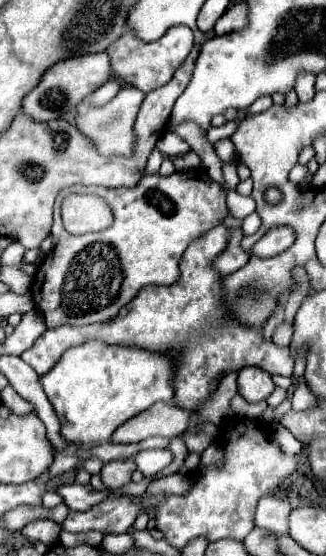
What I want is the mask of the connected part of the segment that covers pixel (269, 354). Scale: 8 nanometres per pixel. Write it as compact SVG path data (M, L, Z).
M224 225L214 227L188 245L180 261L178 283L168 287L144 287L114 319L106 323L46 329L34 343L34 349L22 353L22 359L30 363L38 375L44 375L58 363L66 349L92 339L100 339L106 345L130 345L162 355L166 351L174 351L178 353L172 377L176 403L188 411L196 411L202 405L202 401L222 379L222 373L226 375L246 365L256 365L272 375L292 377L294 359L290 355L290 347L276 347L272 339L262 339L260 329L238 323L222 303L222 275L212 267L212 261L228 247L228 241L230 229Z

